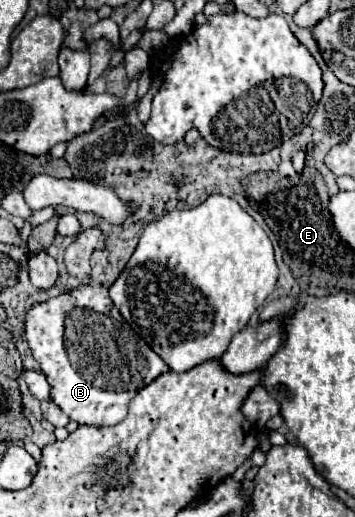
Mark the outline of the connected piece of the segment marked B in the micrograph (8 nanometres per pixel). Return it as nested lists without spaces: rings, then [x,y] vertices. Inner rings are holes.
[[[81,285],[31,307],[25,337],[51,385],[51,399],[81,425],[115,425],[125,419],[129,401],[169,365],[125,323],[105,287]]]

